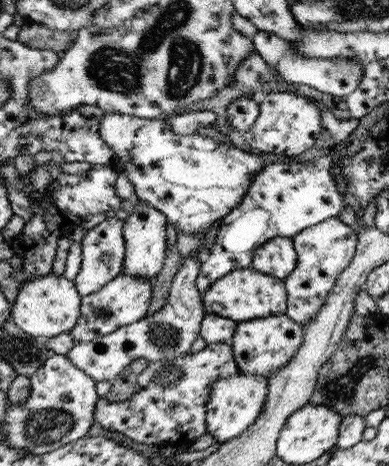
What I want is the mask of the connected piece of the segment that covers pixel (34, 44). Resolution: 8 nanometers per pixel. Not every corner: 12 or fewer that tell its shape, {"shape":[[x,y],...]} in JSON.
{"shape":[[26,20],[16,41],[27,48],[62,52],[71,46],[69,32],[53,32]]}

